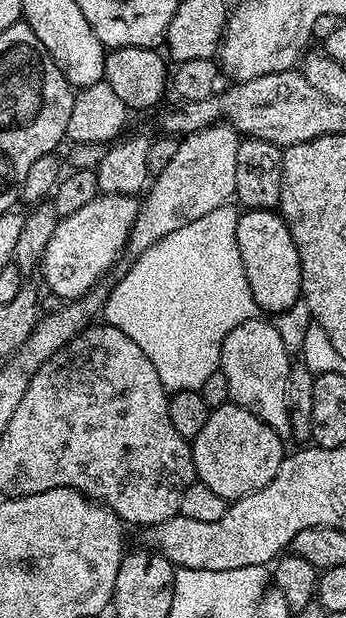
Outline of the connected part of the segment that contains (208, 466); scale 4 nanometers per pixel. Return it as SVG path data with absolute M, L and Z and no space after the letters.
M227 402L211 410L204 429L192 441L194 473L197 482L208 485L228 501L243 499L268 485L276 477L284 458L283 436L248 409Z

